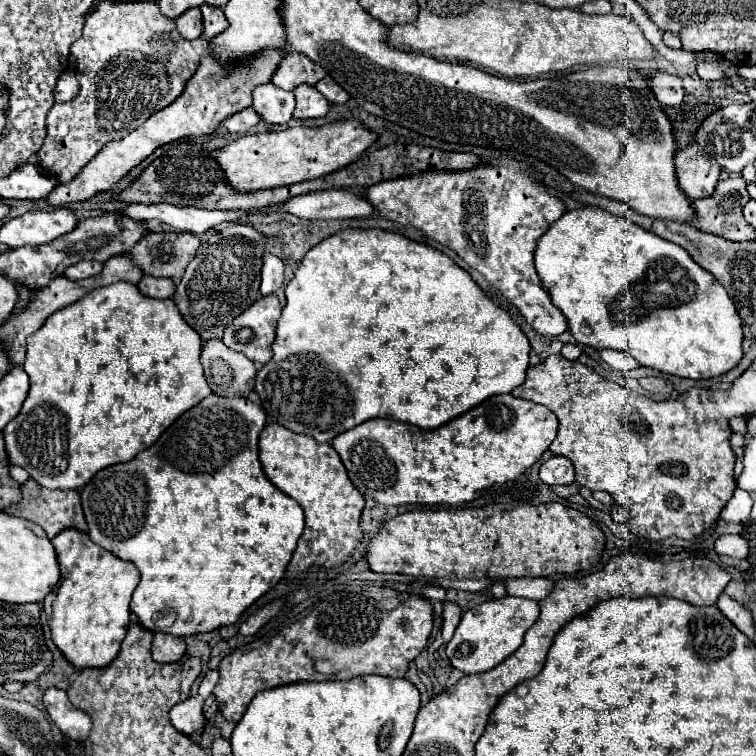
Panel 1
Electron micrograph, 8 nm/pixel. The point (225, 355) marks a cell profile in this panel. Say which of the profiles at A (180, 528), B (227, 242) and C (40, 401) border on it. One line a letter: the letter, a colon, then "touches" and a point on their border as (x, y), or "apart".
A: touches (228, 396)
B: touches (211, 339)
C: touches (203, 369)

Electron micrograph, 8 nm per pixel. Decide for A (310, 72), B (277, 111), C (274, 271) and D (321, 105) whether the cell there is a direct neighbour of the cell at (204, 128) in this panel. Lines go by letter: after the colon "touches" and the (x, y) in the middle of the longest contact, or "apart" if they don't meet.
A: touches (277, 65)
B: touches (254, 88)
C: apart
D: apart

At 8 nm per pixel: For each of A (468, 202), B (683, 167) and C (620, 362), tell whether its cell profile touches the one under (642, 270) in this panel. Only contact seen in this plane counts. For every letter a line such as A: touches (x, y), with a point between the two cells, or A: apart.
A: touches (538, 274)
B: apart
C: touches (625, 352)

